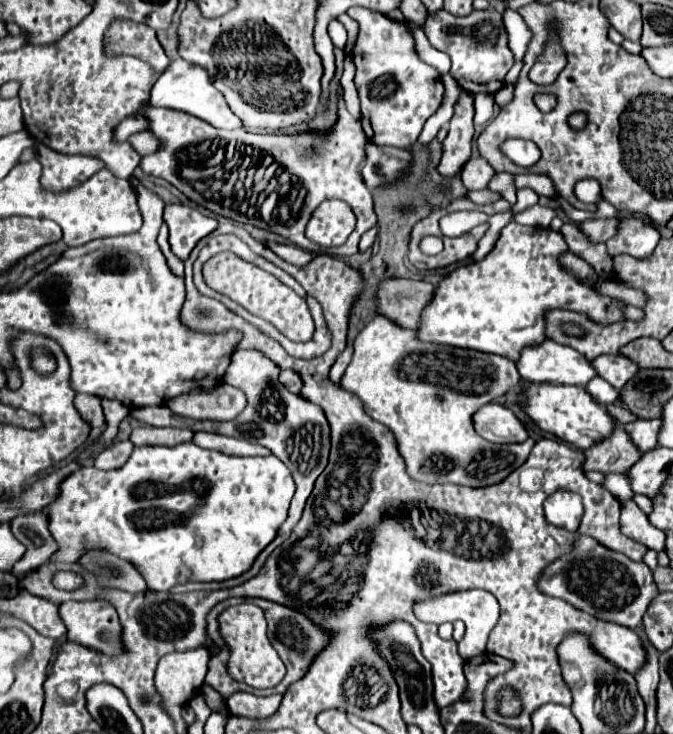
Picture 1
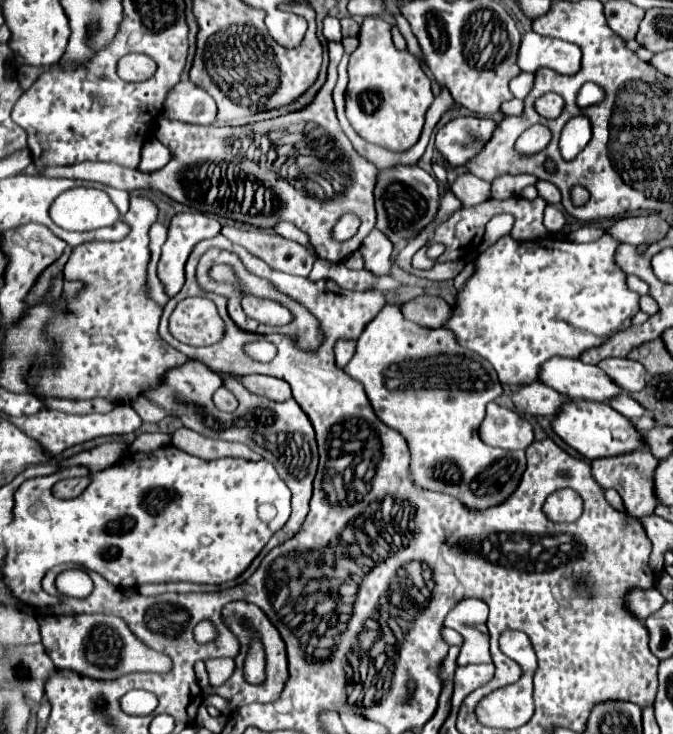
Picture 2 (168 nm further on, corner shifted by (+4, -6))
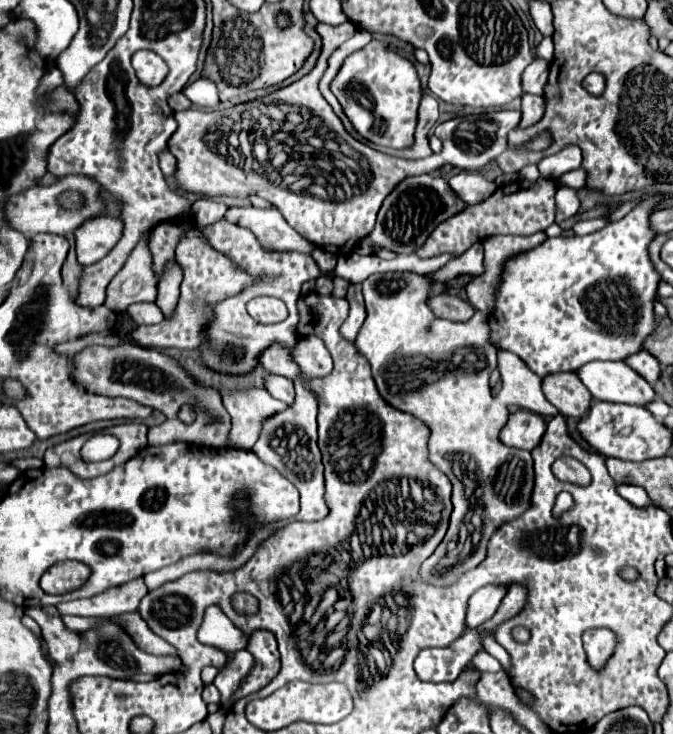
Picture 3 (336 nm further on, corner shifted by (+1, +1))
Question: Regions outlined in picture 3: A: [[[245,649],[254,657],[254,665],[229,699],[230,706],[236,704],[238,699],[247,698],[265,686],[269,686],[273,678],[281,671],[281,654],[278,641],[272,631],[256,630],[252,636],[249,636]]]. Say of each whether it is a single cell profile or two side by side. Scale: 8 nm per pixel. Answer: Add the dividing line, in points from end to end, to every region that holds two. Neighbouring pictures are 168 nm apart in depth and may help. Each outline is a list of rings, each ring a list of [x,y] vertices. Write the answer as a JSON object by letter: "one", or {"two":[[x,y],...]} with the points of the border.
{"A":"one"}

